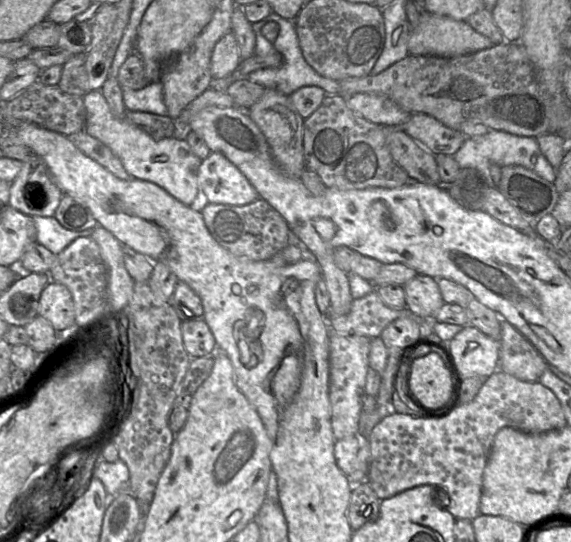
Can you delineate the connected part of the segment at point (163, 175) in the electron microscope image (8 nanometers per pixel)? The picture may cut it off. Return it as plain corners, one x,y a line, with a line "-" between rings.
92,90
83,96
85,106
84,130
109,147
133,177
152,182
181,203
190,206
199,192
198,170
202,160
192,151
185,138
155,139
124,119
116,118
101,90

